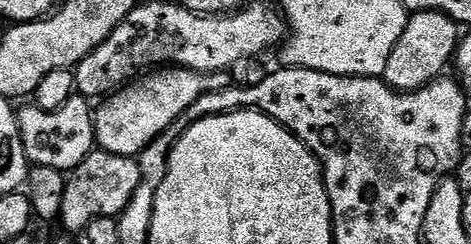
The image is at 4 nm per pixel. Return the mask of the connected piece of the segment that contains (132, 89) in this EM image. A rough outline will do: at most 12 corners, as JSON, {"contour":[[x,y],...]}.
{"contour":[[225,71],[145,73],[95,109],[95,143],[137,157]]}

